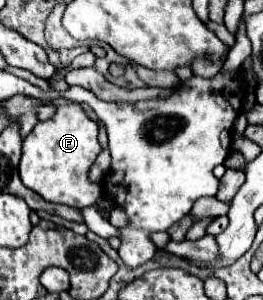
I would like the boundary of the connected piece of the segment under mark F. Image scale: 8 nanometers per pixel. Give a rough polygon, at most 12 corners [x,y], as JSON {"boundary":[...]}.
{"boundary":[[58,106],[24,138],[20,180],[48,202],[94,206],[98,122]]}

